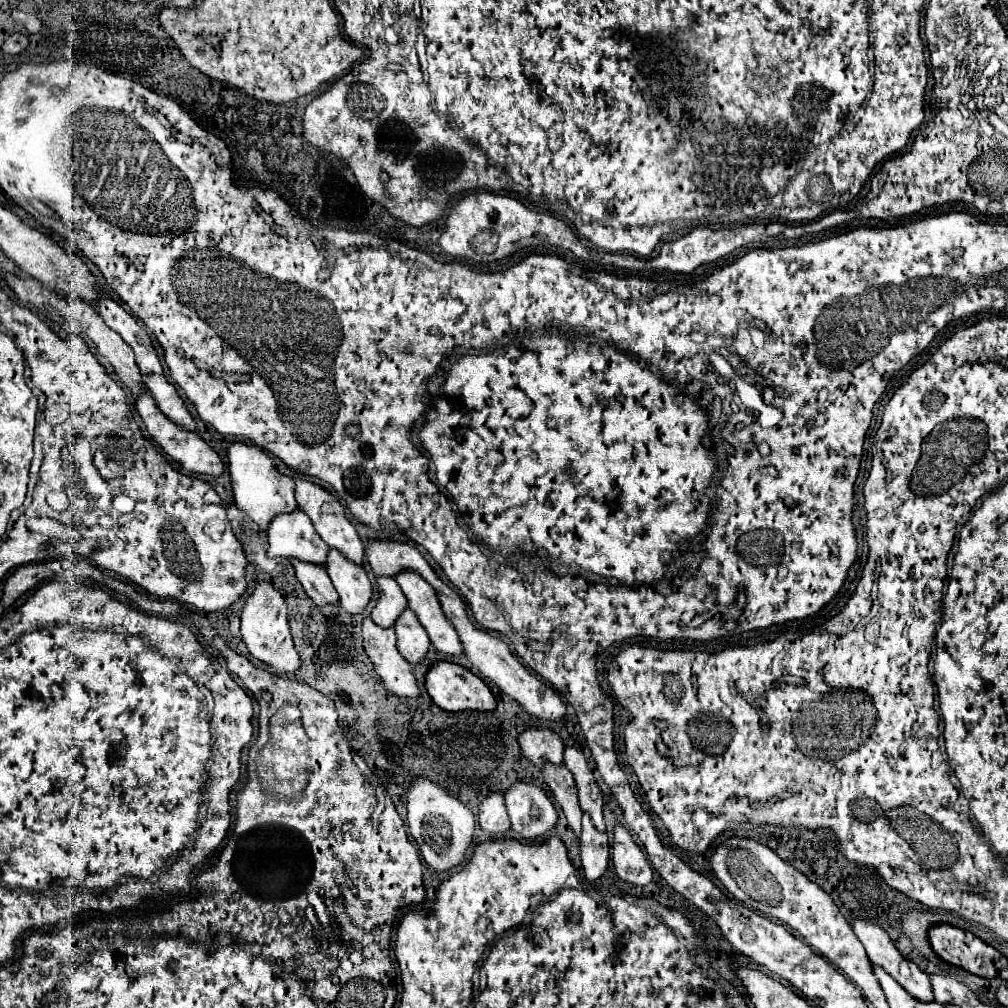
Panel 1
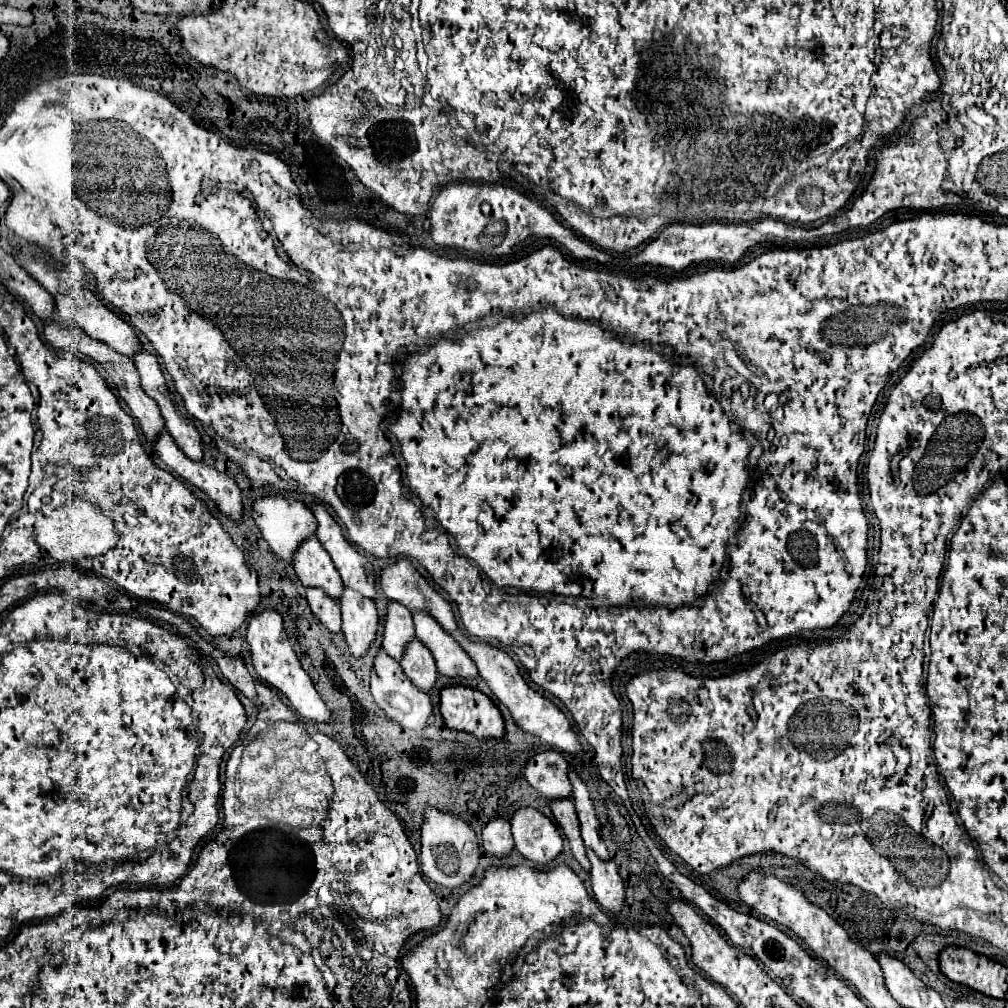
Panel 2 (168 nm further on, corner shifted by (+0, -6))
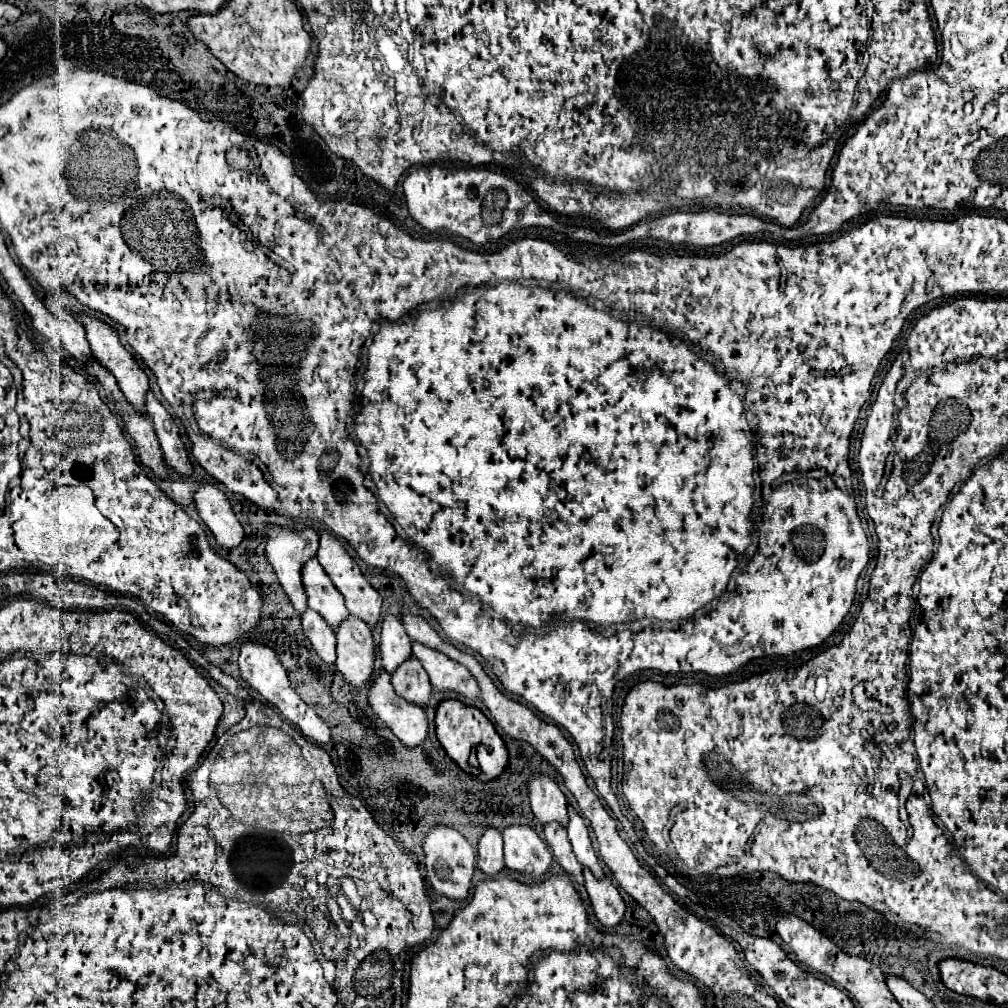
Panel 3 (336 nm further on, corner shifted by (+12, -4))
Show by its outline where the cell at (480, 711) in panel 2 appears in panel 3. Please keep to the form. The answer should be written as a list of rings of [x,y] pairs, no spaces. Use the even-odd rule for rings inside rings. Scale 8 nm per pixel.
[[[442,700],[436,708],[436,720],[434,722],[436,722],[436,736],[442,744],[442,748],[462,770],[478,776],[480,780],[492,780],[492,778],[502,774],[502,770],[506,768],[506,762],[508,762],[506,746],[504,746],[502,738],[496,734],[494,724],[476,706],[468,708],[460,700]],[[472,750],[476,750],[476,756],[480,762],[478,768],[470,766],[470,762],[468,762]]]

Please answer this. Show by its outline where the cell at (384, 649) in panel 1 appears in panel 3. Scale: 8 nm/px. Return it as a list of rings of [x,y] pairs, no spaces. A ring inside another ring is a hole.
[[[380,670],[372,678],[368,688],[368,704],[404,746],[414,748],[426,738],[428,722],[424,710],[396,696],[386,670]]]

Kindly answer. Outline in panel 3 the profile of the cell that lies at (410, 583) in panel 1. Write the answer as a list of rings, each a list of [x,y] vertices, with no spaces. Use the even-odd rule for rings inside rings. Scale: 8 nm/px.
[[[412,642],[412,654],[422,662],[434,688],[440,690],[454,688],[454,692],[466,698],[476,698],[480,694],[478,684],[468,672],[468,668],[448,660],[446,654],[440,654],[438,650],[432,650],[428,646],[420,646],[420,642]]]

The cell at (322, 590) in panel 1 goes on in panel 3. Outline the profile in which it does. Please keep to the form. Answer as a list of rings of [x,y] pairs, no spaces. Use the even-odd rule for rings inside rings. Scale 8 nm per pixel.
[[[306,608],[302,614],[302,630],[308,636],[312,648],[320,654],[320,658],[328,664],[336,662],[336,638],[334,638],[334,630],[330,626],[326,626],[324,618],[320,618],[320,614],[316,614],[314,610]]]

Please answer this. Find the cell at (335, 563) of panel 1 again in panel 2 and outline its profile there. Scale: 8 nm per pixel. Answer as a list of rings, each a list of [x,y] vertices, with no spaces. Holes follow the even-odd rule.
[[[344,588],[344,600],[340,600],[342,608],[342,632],[346,644],[354,658],[362,658],[368,654],[372,642],[376,640],[378,630],[378,612],[372,600]]]

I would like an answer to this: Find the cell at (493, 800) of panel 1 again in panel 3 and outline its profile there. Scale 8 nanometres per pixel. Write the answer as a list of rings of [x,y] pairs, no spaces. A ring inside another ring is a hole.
[[[486,828],[478,842],[478,868],[484,874],[496,874],[504,868],[502,834],[496,828]]]

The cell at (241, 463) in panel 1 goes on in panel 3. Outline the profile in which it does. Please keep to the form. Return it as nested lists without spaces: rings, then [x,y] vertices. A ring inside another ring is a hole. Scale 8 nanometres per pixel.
[[[278,524],[266,526],[266,558],[272,564],[278,580],[280,580],[280,586],[288,594],[288,598],[298,614],[302,614],[306,610],[306,594],[302,590],[300,570],[302,570],[302,564],[316,554],[316,550],[318,550],[318,534],[316,534],[316,530],[312,530],[308,526],[302,530],[288,530]]]

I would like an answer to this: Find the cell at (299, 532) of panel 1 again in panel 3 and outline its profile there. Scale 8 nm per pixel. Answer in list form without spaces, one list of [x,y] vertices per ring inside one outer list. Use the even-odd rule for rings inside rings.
[[[314,556],[304,564],[302,586],[308,596],[308,606],[322,614],[328,626],[336,630],[338,624],[348,616],[348,610],[344,606],[344,598],[340,598],[340,592],[336,590],[336,586],[332,586],[328,574],[320,570],[320,564]]]

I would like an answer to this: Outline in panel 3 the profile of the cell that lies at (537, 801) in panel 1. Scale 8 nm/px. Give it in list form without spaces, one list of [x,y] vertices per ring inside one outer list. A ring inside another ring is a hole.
[[[508,826],[502,830],[504,836],[504,862],[510,870],[522,874],[544,874],[552,862],[552,852],[546,842],[530,826]]]

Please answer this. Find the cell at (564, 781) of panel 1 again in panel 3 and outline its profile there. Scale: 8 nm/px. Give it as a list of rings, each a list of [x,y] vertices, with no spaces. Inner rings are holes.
[[[552,822],[548,826],[544,826],[544,836],[546,836],[546,842],[552,850],[552,854],[558,858],[560,866],[576,878],[578,884],[584,884],[584,876],[582,876],[582,864],[576,860],[574,852],[572,852],[572,846],[570,846],[570,840],[566,836],[566,828],[558,822]]]

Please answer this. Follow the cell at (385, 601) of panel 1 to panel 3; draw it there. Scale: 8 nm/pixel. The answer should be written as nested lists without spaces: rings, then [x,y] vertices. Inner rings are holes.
[[[386,614],[382,620],[382,634],[380,634],[380,656],[384,670],[394,672],[404,660],[412,656],[410,648],[412,644],[402,622],[396,616]]]

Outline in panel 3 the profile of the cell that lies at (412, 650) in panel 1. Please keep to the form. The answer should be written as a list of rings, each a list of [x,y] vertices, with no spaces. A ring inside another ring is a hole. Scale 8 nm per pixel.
[[[408,658],[408,662],[402,662],[392,672],[392,686],[398,696],[420,706],[428,704],[432,692],[432,686],[428,686],[428,674],[424,674],[424,668],[416,658]]]

